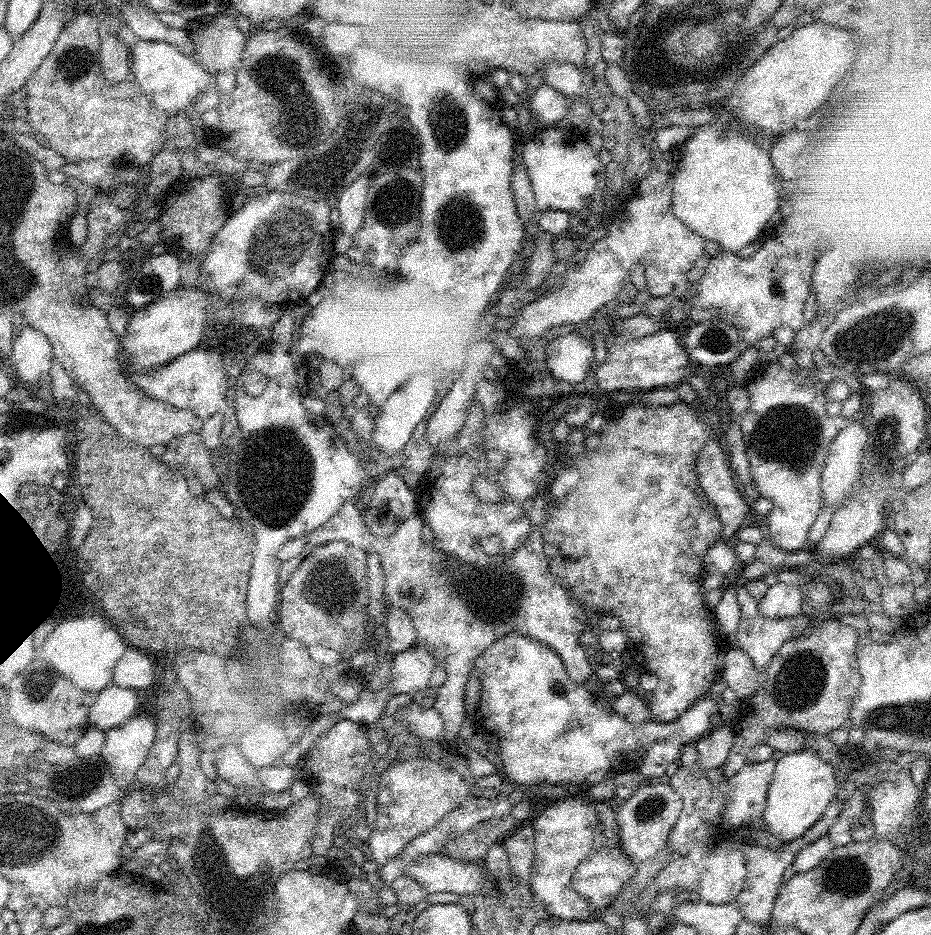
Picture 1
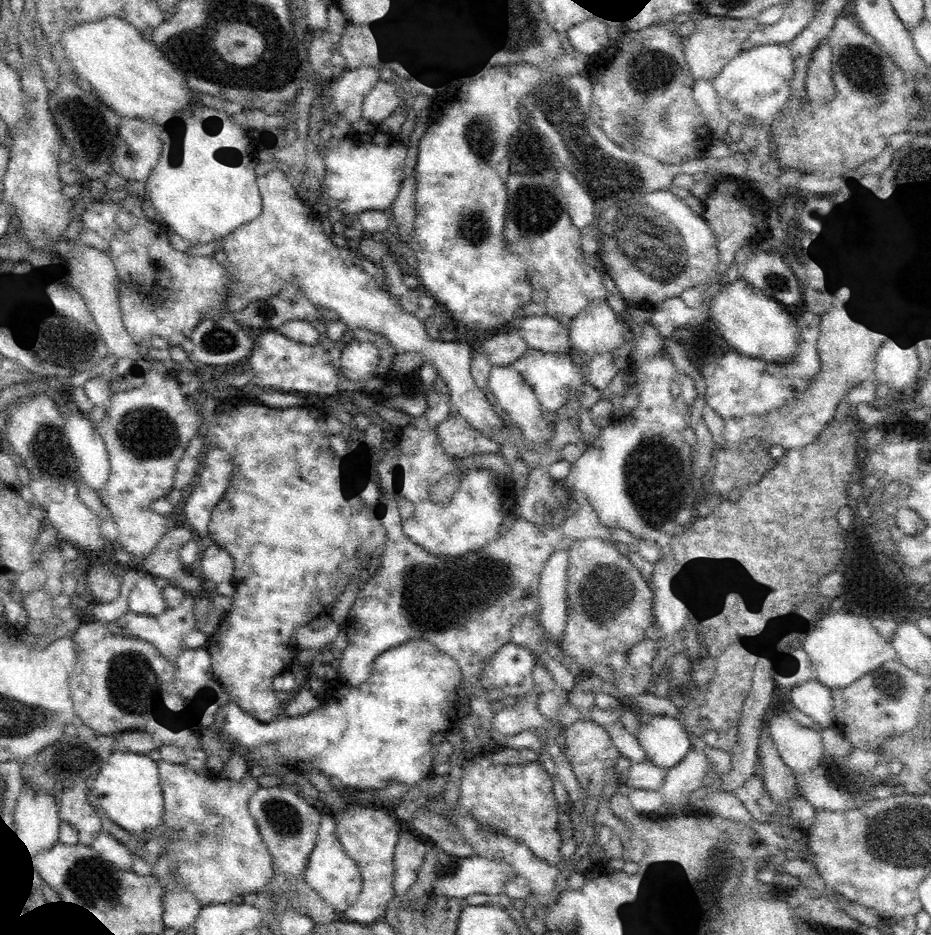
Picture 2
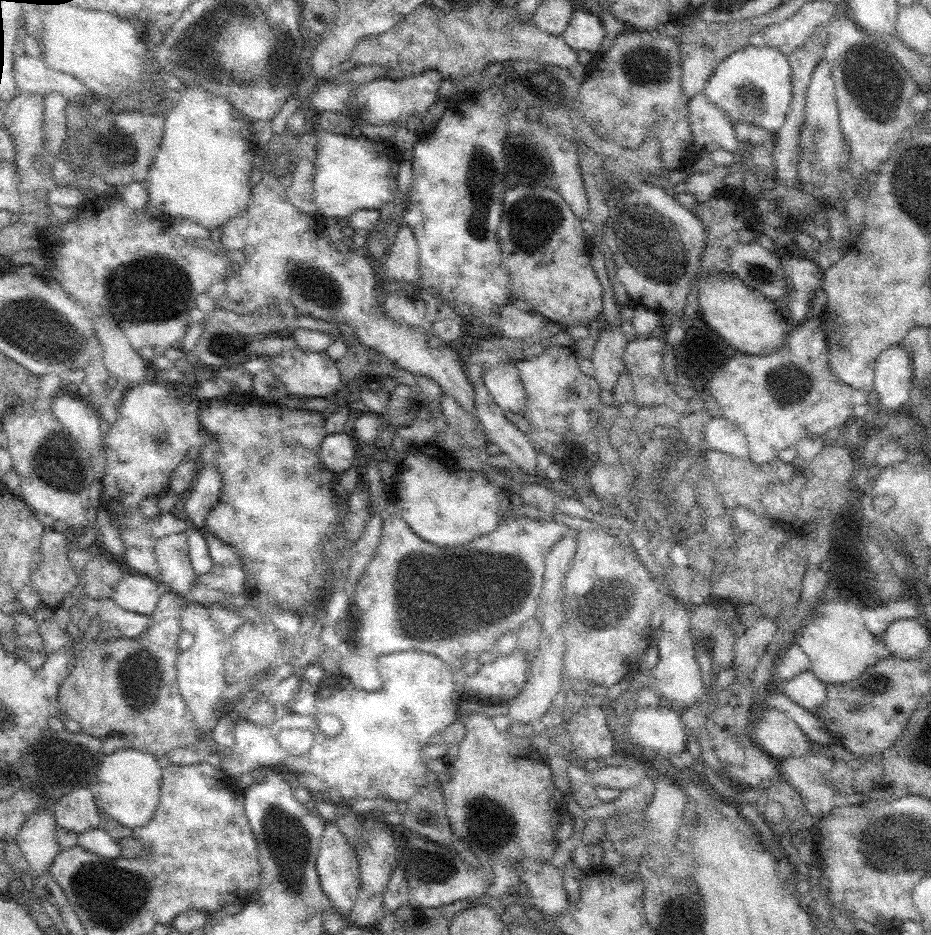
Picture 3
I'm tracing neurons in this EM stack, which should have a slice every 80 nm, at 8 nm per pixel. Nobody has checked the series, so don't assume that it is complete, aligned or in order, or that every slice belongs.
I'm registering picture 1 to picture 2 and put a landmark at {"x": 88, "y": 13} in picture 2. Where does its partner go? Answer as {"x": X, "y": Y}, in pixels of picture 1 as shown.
{"x": 842, "y": 13}

